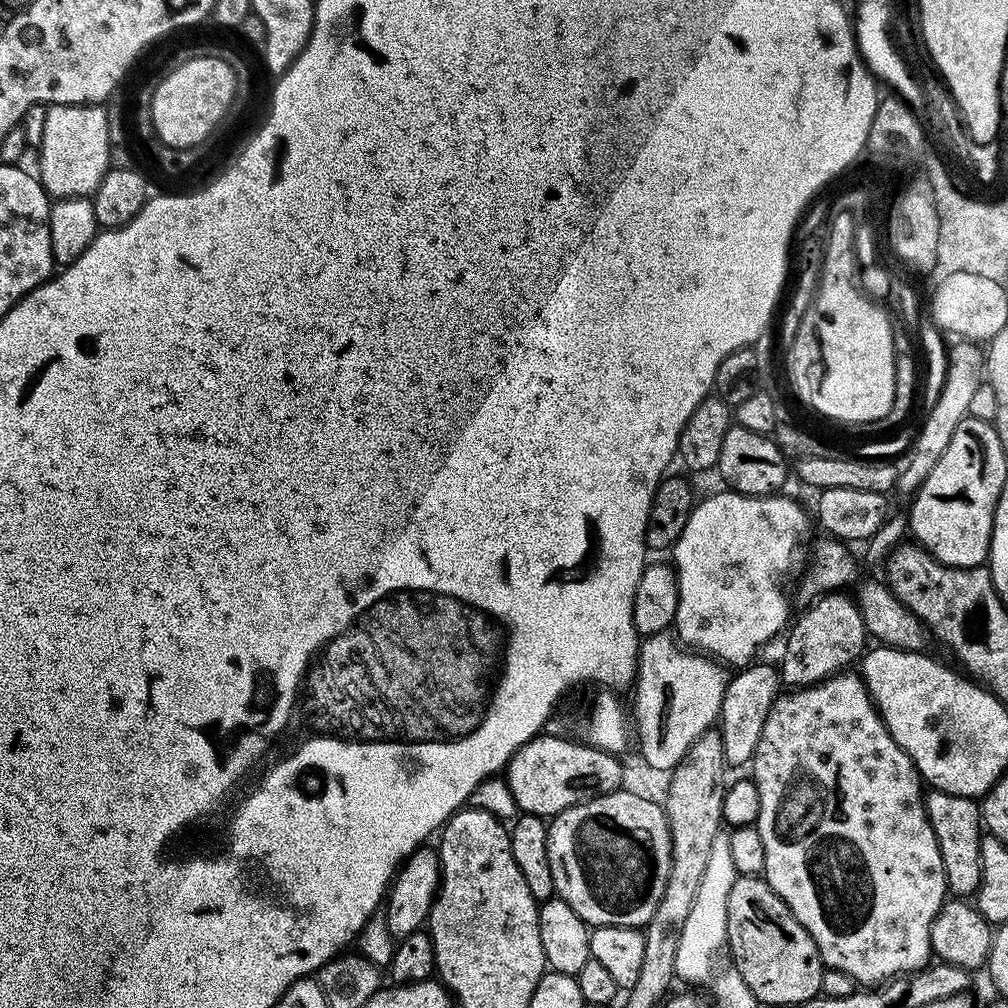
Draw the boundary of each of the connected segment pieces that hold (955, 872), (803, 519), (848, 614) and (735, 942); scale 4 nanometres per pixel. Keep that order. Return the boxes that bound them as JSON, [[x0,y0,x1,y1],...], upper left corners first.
[[924,790,982,898],[670,490,813,666],[778,590,868,688],[726,875,825,1006]]

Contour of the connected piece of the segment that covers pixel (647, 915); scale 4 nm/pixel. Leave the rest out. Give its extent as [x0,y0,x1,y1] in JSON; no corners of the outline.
[548,790,671,929]

